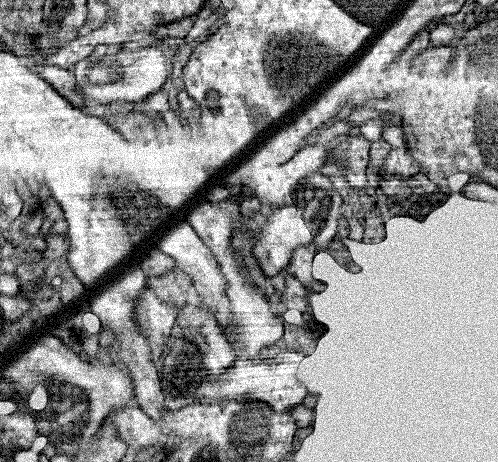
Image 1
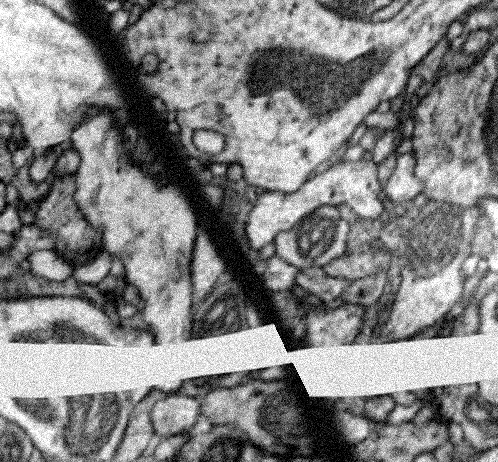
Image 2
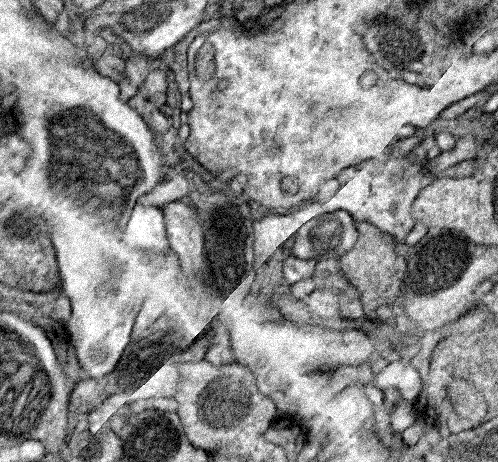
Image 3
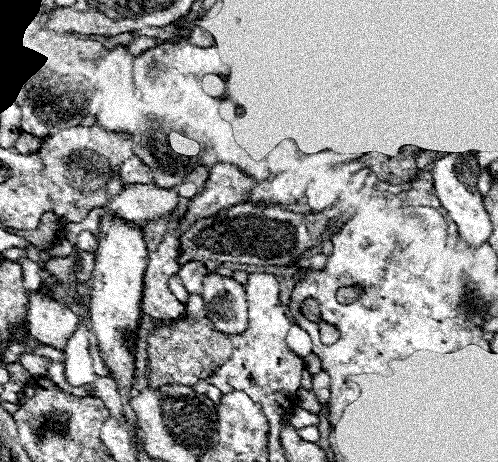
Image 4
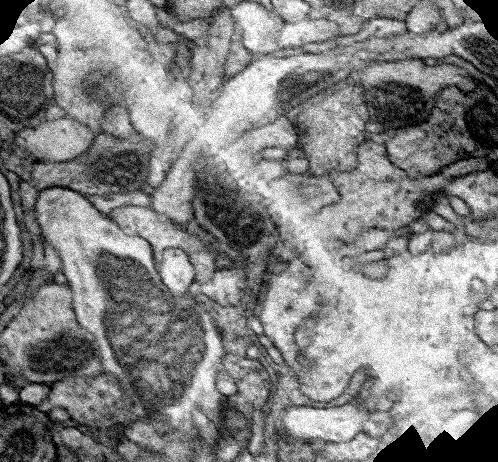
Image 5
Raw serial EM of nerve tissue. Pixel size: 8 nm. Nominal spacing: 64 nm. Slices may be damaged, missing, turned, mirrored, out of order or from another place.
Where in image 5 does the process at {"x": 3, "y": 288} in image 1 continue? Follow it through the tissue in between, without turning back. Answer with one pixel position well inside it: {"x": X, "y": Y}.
{"x": 35, "y": 394}

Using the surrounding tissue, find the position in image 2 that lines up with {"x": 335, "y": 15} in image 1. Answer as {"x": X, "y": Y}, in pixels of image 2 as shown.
{"x": 320, "y": 17}

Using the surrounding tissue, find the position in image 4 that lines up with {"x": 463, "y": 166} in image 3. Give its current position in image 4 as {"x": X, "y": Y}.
{"x": 279, "y": 449}

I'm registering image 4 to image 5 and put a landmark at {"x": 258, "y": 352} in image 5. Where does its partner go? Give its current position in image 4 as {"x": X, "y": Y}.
{"x": 372, "y": 188}

